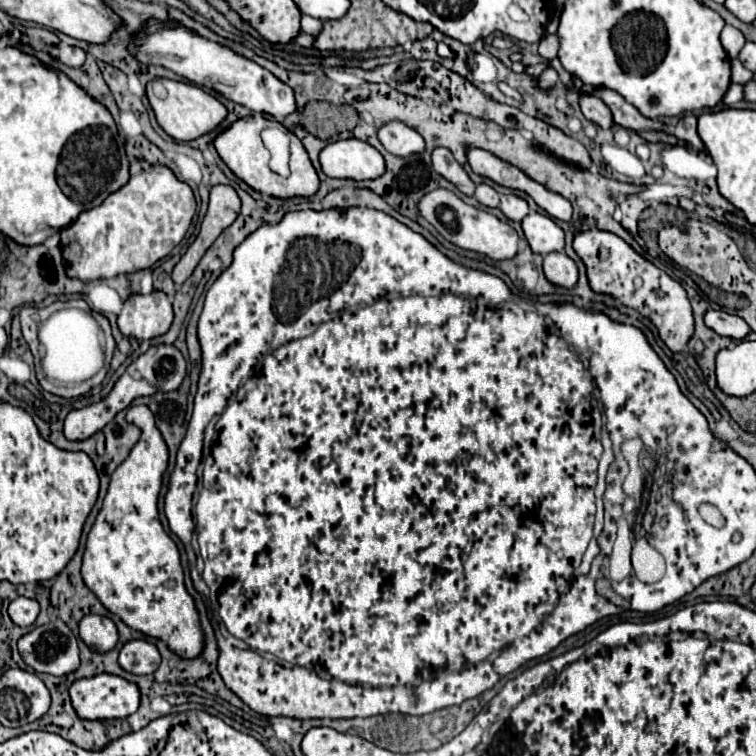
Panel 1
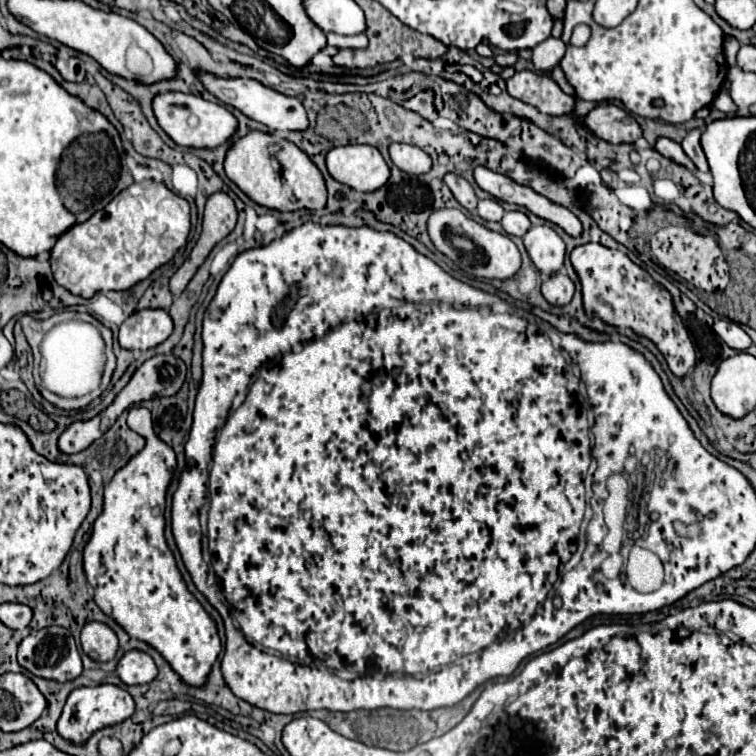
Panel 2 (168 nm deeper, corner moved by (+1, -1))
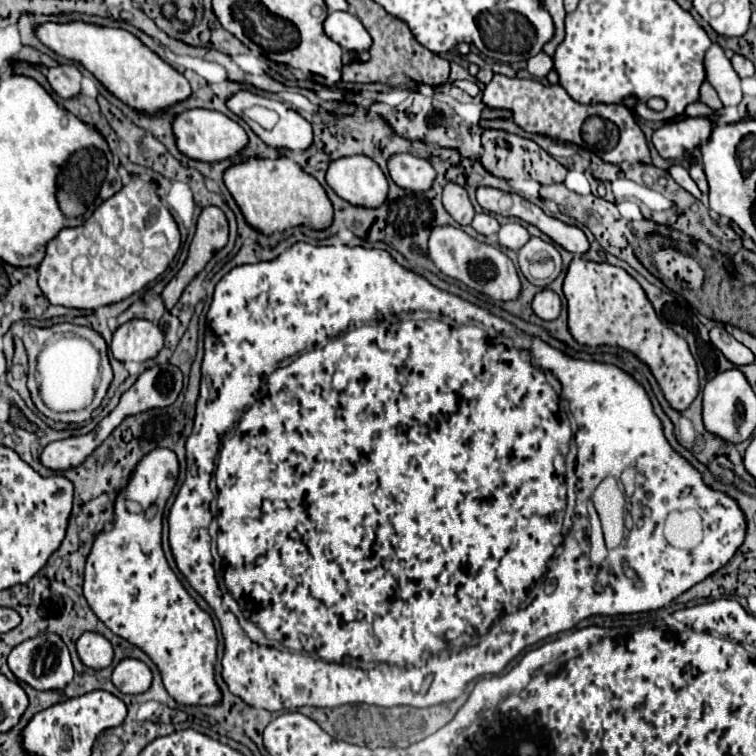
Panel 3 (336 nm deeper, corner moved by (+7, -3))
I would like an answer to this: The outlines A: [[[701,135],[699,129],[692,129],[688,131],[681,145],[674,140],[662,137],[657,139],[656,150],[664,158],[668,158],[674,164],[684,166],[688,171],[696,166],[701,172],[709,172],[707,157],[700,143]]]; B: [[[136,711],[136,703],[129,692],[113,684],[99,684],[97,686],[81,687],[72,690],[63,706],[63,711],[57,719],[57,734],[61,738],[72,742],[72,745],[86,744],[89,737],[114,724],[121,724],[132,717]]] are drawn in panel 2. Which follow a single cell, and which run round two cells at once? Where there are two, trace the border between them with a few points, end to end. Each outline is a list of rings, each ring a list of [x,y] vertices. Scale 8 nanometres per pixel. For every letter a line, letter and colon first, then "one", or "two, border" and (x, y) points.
A: two, border (679, 145), (686, 155), (694, 166)
B: one

